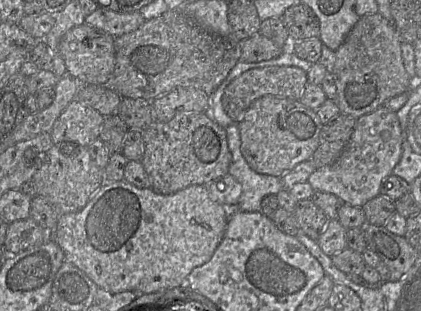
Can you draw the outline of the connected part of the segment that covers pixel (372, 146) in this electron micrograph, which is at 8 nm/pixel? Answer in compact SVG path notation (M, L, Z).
M381 106L356 120L351 137L339 158L329 166L316 169L307 182L314 191L334 194L342 203L362 207L380 194L382 181L392 174L402 153L402 130L397 113Z

